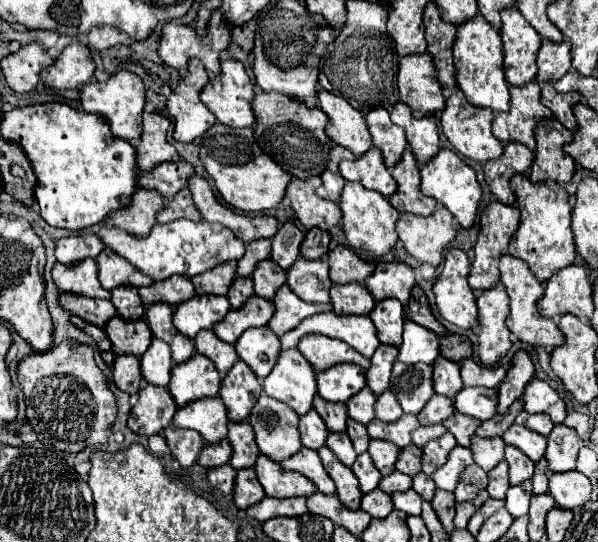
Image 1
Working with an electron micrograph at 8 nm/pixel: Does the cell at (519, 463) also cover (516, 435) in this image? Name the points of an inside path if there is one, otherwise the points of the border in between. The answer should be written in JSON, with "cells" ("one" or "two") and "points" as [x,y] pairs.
{"cells":"two","points":[[507,446],[518,447],[518,449],[520,449],[522,453],[525,453],[533,462],[535,462]]}

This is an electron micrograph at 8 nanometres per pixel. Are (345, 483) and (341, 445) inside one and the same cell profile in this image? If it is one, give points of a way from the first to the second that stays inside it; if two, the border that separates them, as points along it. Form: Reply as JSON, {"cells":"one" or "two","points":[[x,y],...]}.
{"cells":"two","points":[[325,446],[328,446],[333,451],[333,454],[336,455],[336,457],[346,467],[351,467]]}

